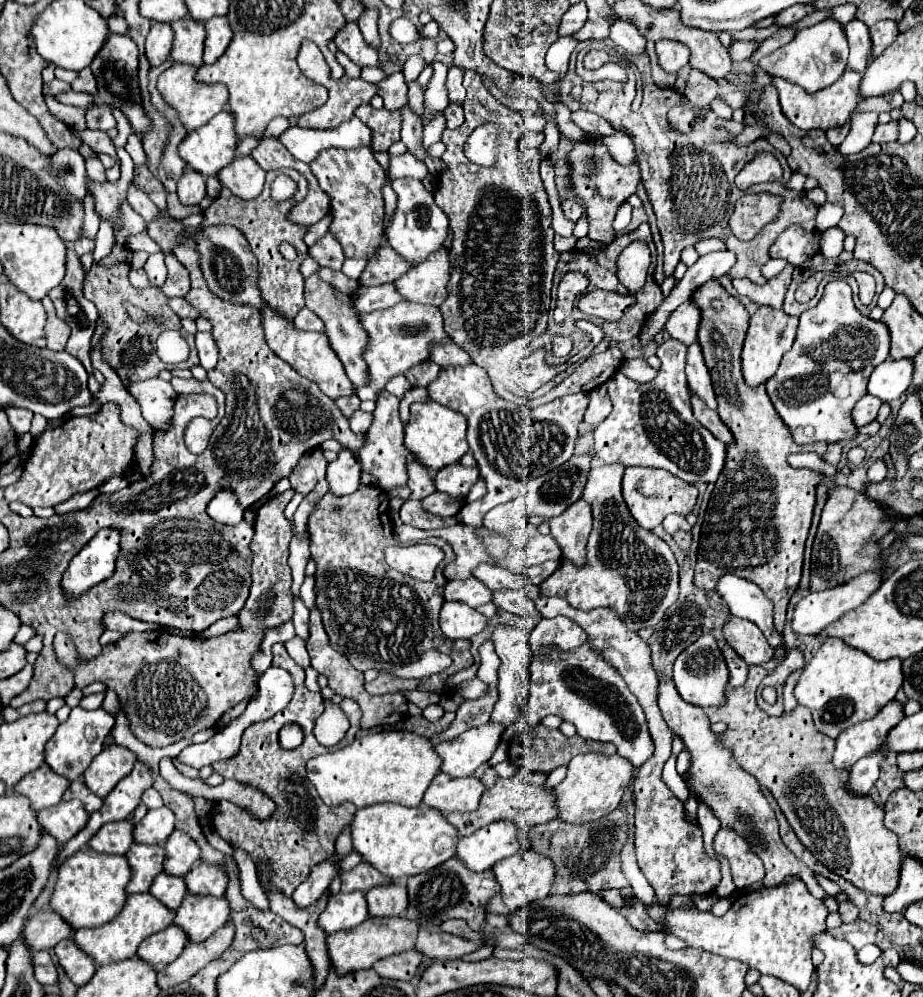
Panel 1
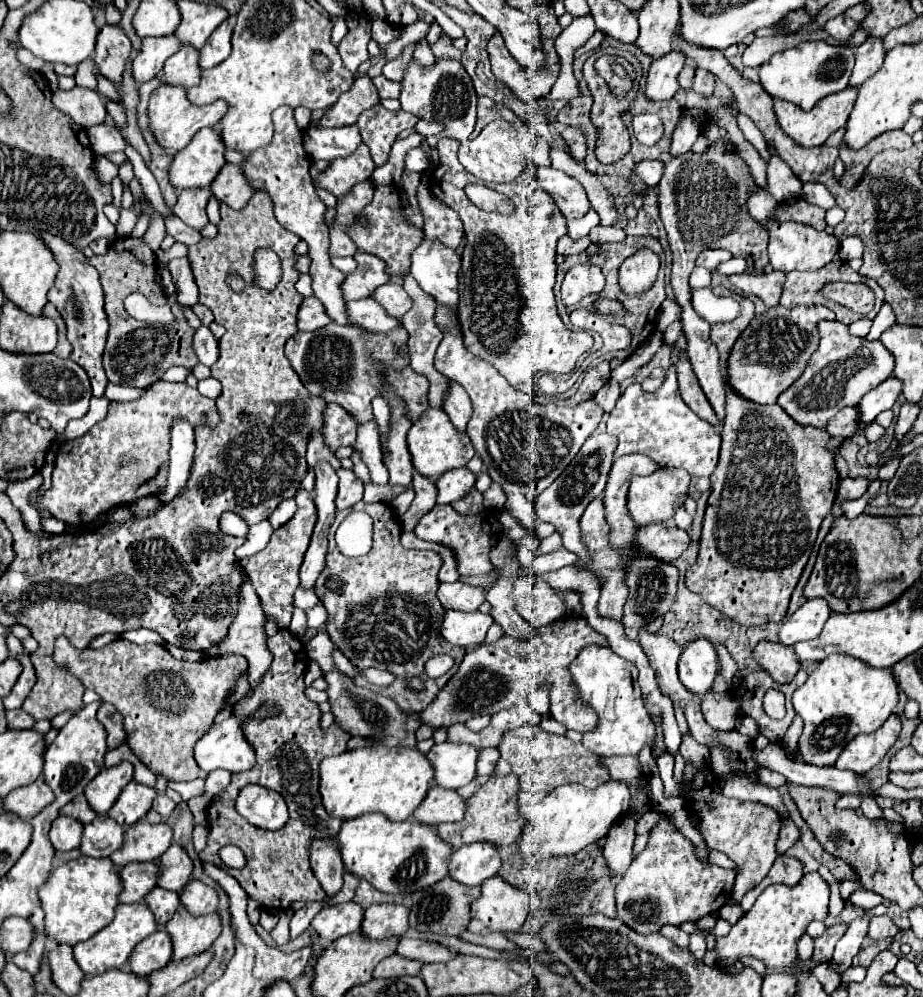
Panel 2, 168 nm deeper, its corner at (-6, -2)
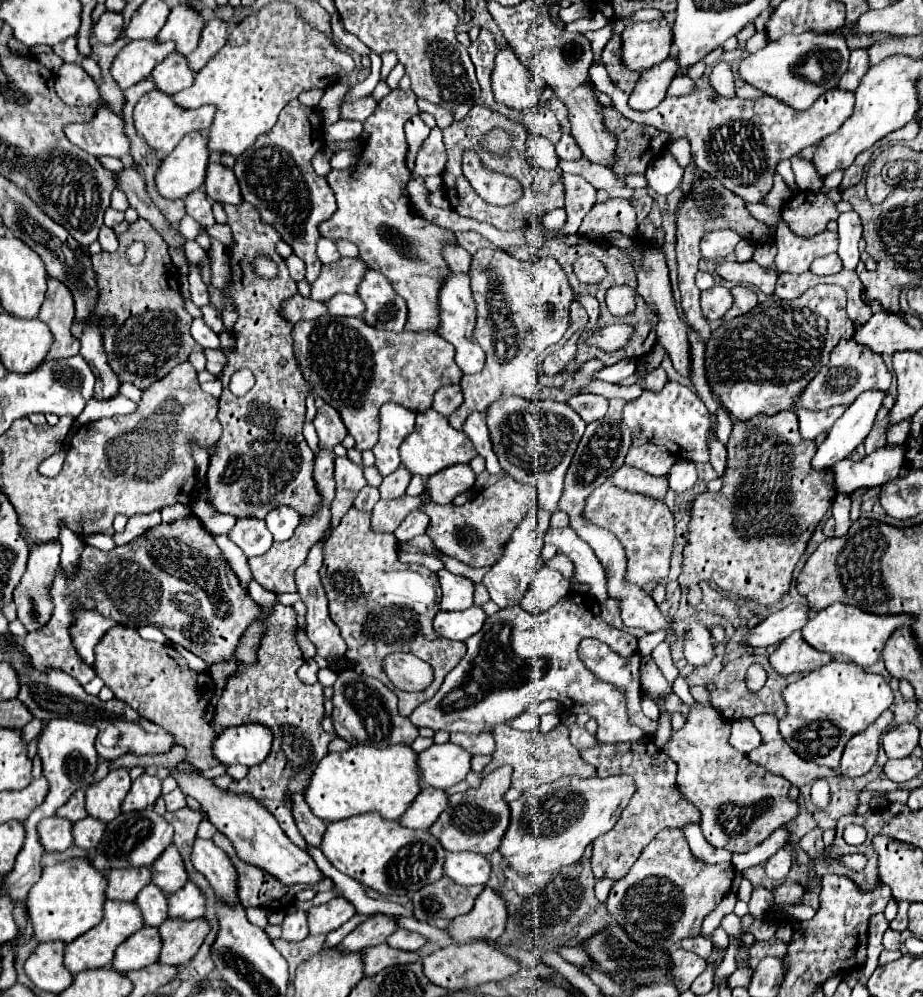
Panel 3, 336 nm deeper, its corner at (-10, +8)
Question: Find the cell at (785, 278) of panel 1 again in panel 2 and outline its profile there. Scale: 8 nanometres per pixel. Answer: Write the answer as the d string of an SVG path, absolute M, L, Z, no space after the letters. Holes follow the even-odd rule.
M773 271L769 275L729 275L729 281L735 289L743 293L757 295L767 307L775 307L781 297L781 287L785 283L785 273Z

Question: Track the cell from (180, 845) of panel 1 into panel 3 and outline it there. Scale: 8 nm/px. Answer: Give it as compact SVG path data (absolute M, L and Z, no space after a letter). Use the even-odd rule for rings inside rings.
M169 845L165 849L165 853L153 863L151 873L153 873L153 883L161 887L167 895L181 889L189 879L183 857L175 845Z

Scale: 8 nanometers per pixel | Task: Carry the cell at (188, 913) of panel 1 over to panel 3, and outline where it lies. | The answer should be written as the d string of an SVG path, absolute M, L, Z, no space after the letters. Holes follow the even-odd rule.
M177 917L167 919L159 927L159 933L163 939L159 963L179 965L179 967L187 965L199 951L209 931L211 931L211 925L203 917L193 921L183 921Z

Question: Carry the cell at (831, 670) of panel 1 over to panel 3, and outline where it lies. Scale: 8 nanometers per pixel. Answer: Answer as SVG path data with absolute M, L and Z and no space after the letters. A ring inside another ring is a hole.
M831 661L791 683L783 691L783 699L787 703L787 715L779 721L783 739L799 757L837 769L847 741L891 707L893 691L881 675L869 673L855 663Z

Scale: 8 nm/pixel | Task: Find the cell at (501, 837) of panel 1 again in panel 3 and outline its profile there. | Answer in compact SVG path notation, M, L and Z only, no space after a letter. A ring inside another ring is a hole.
M475 851L447 853L445 875L449 875L455 883L485 885L489 881L489 873L491 873L491 863L481 853Z

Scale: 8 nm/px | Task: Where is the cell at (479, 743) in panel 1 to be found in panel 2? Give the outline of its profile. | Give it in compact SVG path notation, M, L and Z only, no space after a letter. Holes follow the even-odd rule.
M441 743L433 745L427 759L435 769L435 785L443 789L459 789L475 777L479 751L473 745Z

